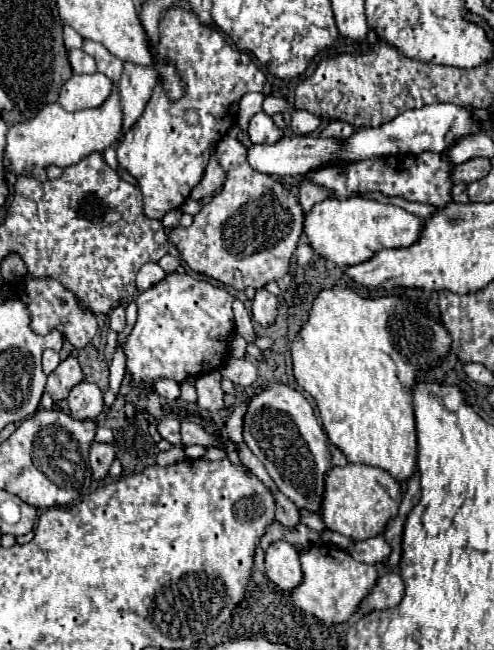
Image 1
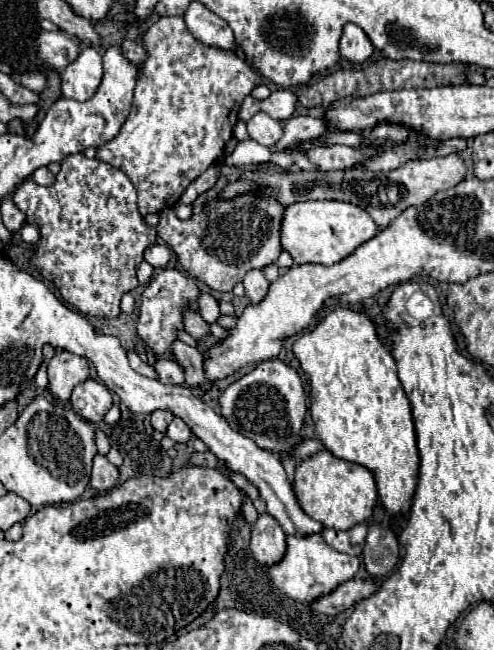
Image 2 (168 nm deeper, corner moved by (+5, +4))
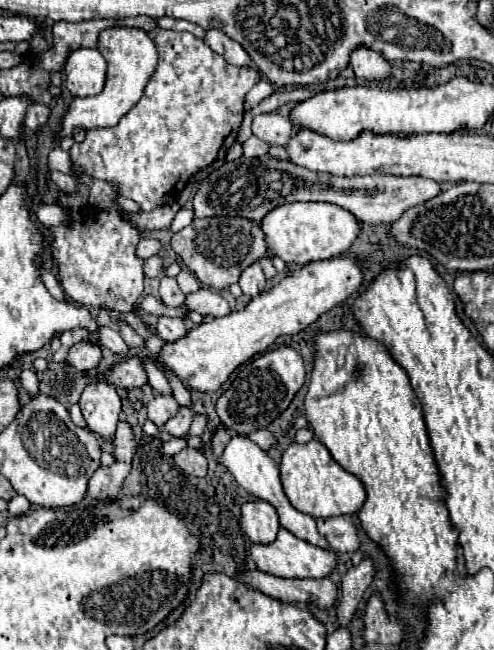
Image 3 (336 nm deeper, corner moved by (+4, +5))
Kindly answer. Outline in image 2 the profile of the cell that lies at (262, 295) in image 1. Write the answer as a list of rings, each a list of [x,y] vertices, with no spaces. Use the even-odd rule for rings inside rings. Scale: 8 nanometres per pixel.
[[[251,269],[243,279],[243,287],[245,287],[245,295],[251,299],[251,303],[259,303],[269,289],[269,281],[265,279],[263,271]]]

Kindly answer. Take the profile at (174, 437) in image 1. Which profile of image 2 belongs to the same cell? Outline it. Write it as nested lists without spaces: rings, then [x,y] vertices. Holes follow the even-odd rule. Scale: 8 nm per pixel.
[[[157,409],[157,411],[151,413],[151,425],[153,425],[153,429],[157,429],[157,431],[165,431],[167,425],[173,421],[173,417],[175,417],[175,415],[173,415],[171,411]]]

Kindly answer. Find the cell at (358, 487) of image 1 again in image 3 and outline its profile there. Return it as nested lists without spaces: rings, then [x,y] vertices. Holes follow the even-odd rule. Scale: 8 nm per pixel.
[[[310,440],[308,444],[292,444],[282,456],[280,478],[290,504],[296,510],[310,514],[314,518],[334,518],[334,516],[356,514],[366,502],[364,484],[354,474],[346,472],[332,458],[328,448],[318,440]]]

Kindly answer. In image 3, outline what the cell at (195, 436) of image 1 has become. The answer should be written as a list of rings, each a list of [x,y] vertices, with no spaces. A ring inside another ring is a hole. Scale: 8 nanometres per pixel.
[[[180,408],[174,418],[170,418],[162,430],[166,430],[170,436],[188,436],[192,424],[192,412],[188,408]]]

